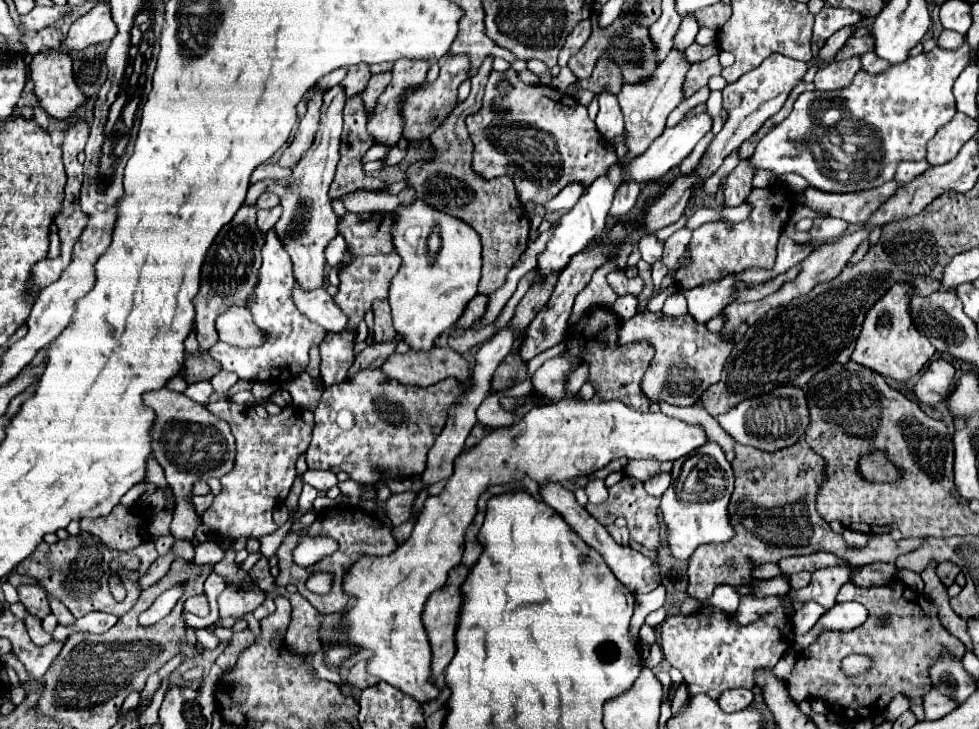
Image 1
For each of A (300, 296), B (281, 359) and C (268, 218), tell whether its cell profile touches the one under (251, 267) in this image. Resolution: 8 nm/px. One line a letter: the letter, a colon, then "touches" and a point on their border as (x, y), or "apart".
A: apart
B: touches (258, 271)
C: touches (256, 224)

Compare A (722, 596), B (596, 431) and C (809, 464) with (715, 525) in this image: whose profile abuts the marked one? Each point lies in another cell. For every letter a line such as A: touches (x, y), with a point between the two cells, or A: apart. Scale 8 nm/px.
A: apart
B: touches (701, 446)
C: touches (729, 518)

